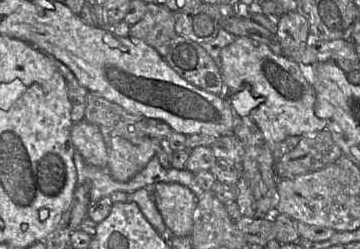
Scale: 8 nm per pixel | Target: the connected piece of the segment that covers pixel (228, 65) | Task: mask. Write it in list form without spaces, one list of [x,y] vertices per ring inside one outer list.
[[[246,36],[236,37],[232,43],[223,47],[220,58],[222,83],[225,90],[231,91],[230,105],[233,112],[240,117],[249,117],[259,127],[273,152],[275,162],[282,156],[281,144],[286,138],[315,134],[326,129],[325,122],[315,114],[314,89],[295,61],[274,53],[267,45]]]

